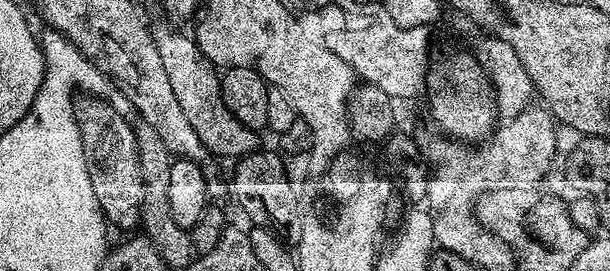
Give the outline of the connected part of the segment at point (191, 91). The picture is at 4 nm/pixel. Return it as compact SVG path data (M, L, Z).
M162 21L156 24L153 22L150 32L156 51L160 54L160 61L167 72L168 81L171 82L171 88L179 98L179 104L187 115L187 120L191 122L192 129L196 131L200 141L204 142L206 150L217 158L232 157L231 159L242 158L257 150L260 145L257 137L259 134L232 116L224 104L219 68L210 58L204 56L198 43L187 34L185 36L182 33L174 33L173 29Z

